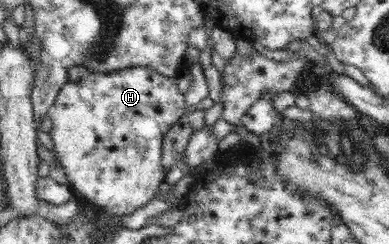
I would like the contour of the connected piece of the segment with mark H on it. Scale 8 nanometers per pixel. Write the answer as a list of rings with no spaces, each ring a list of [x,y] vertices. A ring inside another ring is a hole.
[[[145,67],[115,71],[111,75],[90,73],[81,81],[65,84],[48,111],[52,119],[49,134],[54,154],[77,197],[86,198],[107,213],[121,217],[151,202],[161,192],[166,175],[161,164],[163,135],[184,116],[186,105],[175,77],[164,77]]]

